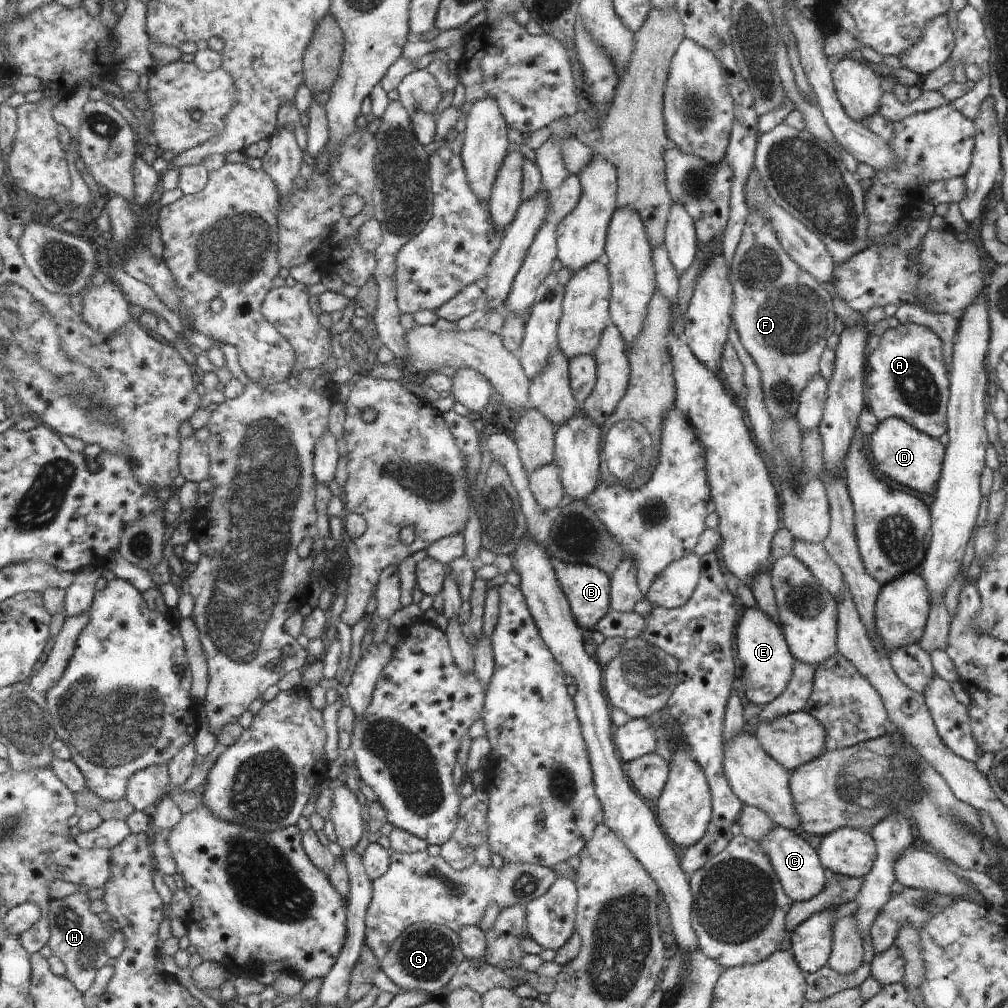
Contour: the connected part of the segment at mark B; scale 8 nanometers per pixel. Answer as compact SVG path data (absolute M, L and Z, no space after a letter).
M551 558L554 569L557 570L557 578L561 581L562 589L569 597L570 605L573 606L574 617L584 629L595 630L599 623L613 611L613 580L600 568L593 565L579 563L568 563L558 559Z

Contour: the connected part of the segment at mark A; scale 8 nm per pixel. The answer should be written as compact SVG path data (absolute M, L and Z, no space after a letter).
M914 323L900 324L897 328L889 328L880 337L878 348L872 354L866 353L865 364L865 403L878 422L891 417L898 418L936 440L947 433L949 372L943 361L942 342L930 328Z

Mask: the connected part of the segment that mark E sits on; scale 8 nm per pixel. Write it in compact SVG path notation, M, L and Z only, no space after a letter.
M741 608L737 629L738 661L741 664L740 680L746 697L754 704L764 706L784 693L793 674L795 658L790 653L780 627L760 609Z

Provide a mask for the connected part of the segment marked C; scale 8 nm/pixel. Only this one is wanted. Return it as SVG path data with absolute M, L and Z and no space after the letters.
M774 827L758 845L766 854L774 873L780 880L784 893L794 901L810 901L815 895L821 894L827 886L829 872L822 867L817 850L796 832L783 827Z

